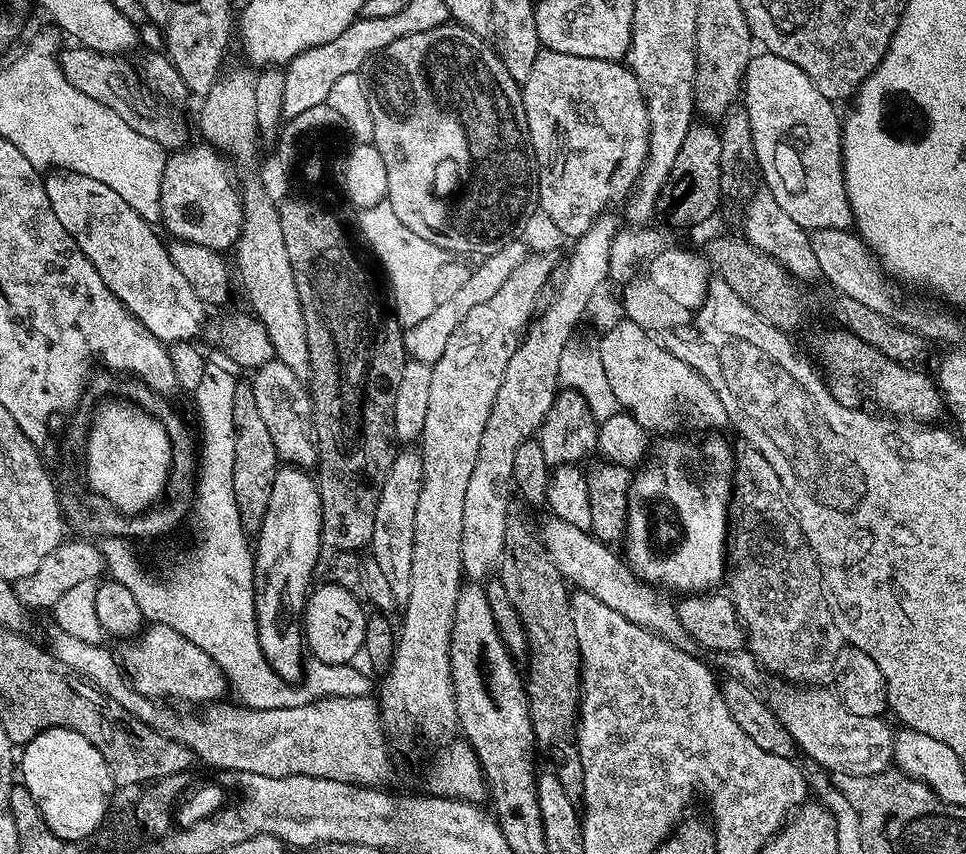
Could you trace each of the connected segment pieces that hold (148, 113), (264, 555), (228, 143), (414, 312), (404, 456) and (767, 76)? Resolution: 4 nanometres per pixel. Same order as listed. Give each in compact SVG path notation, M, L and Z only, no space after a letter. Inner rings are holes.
M79 46L71 47L61 47L58 59L60 68L66 74L66 80L74 86L74 90L82 90L82 94L86 94L86 98L94 98L94 102L102 102L102 106L114 110L114 114L118 114L118 118L122 118L126 126L138 130L138 134L158 142L158 146L166 150L180 150L189 143L188 128L184 125L183 118L159 108L152 101L153 93L146 87L141 73L137 69L135 72L124 61L127 59L118 54L95 52Z
M295 465L277 469L270 502L254 542L254 602L257 637L271 669L284 681L297 683L303 677L303 608L317 558L321 557L321 504L315 479Z
M251 67L230 68L216 79L214 86L199 101L200 132L204 135L201 137L225 157L233 156L242 167L255 169L258 164L258 159L256 160L258 106L254 103L257 73Z
M387 202L365 208L359 216L360 232L388 275L392 300L396 303L394 318L405 329L412 328L423 319L429 318L430 314L434 314L438 303L434 282L438 279L438 270L442 270L446 253L443 248L434 246L434 242L426 242L426 238L414 234L414 230L410 230L410 226L400 221L398 214L394 214Z
M397 451L390 470L380 487L378 510L374 514L375 536L370 545L371 559L378 562L382 575L394 594L397 605L404 605L410 598L410 562L414 562L414 510L422 484L422 458L419 451Z
M764 50L762 54L753 55L752 60L748 63L748 69L744 75L744 87L742 89L742 106L748 112L750 118L750 130L754 134L754 150L756 151L756 163L762 178L768 182L767 187L781 206L786 210L786 214L790 214L790 218L794 218L794 222L798 222L798 226L813 230L817 228L844 228L851 229L854 221L852 218L852 207L848 201L848 190L844 181L844 129L842 127L841 113L836 113L837 105L833 101L828 100L826 94L822 94L822 90L818 88L811 77L807 75L794 62L787 60L785 56L779 56L773 52Z

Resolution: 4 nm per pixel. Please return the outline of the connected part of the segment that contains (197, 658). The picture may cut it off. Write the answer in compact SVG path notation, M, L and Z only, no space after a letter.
M149 623L139 636L127 641L123 647L124 649L118 652L120 667L124 669L124 675L128 677L132 687L143 696L149 698L165 696L168 700L185 700L188 704L204 706L209 702L219 701L223 697L220 695L226 692L224 672L214 662L214 658L210 658L210 654L206 654L202 646L194 646L190 638L182 638L182 634L178 634L178 630L170 626Z

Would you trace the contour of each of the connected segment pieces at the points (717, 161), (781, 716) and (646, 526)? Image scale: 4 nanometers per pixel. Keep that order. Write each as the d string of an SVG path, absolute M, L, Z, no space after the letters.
M693 122L686 132L686 138L679 147L678 156L674 159L673 166L670 167L669 177L661 188L660 196L657 198L657 209L659 219L662 218L668 224L677 224L684 228L687 224L700 224L703 220L708 220L716 212L716 207L722 201L720 190L720 167L722 166L722 142L720 133L715 127L711 128L711 123Z
M792 682L776 684L766 692L781 725L788 727L796 744L812 760L824 768L841 768L844 774L859 770L864 774L885 769L892 756L892 728L880 716L867 716L847 708L834 693L824 686L797 686Z
M712 436L705 442L703 452L684 440L664 440L656 448L656 457L645 459L643 466L634 476L634 500L640 503L640 512L631 513L630 523L622 532L623 555L628 567L640 579L655 586L669 584L672 588L688 588L684 590L708 590L719 585L716 583L719 580L721 583L726 576L726 541L730 536L734 479L733 445L728 445L720 436Z

